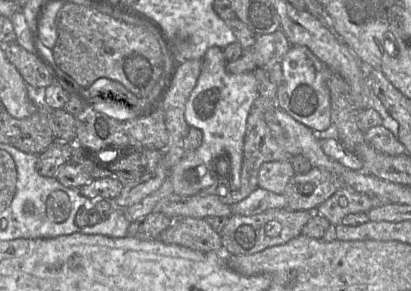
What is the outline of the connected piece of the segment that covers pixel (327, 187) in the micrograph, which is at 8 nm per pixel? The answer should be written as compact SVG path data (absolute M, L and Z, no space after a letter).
M313 167L305 174L295 174L288 182L284 195L288 209L313 211L344 186L334 173Z

